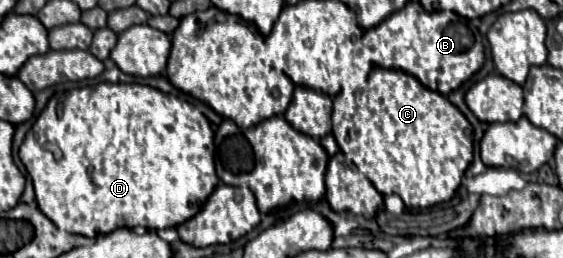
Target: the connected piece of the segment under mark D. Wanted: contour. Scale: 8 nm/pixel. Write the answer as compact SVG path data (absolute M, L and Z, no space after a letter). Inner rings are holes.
M98 83L94 87L76 87L66 93L56 93L44 111L38 115L36 123L26 133L22 145L20 145L20 159L30 173L34 181L34 191L38 193L38 207L40 211L58 227L72 235L84 235L84 237L96 237L98 233L110 233L118 227L146 227L146 229L166 229L176 227L184 223L200 205L208 199L212 189L218 185L216 169L214 169L214 157L212 157L212 127L210 121L188 101L172 97L160 89L154 89L150 85L138 85L138 83Z

